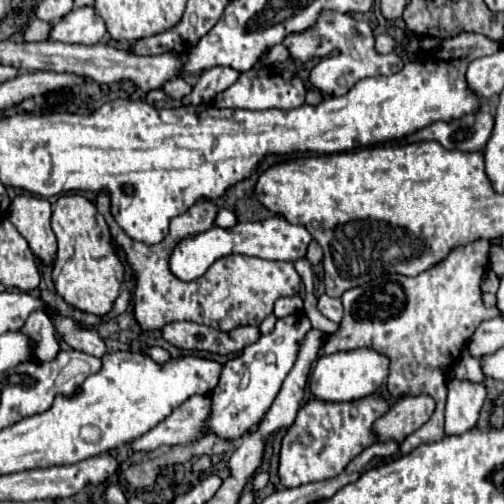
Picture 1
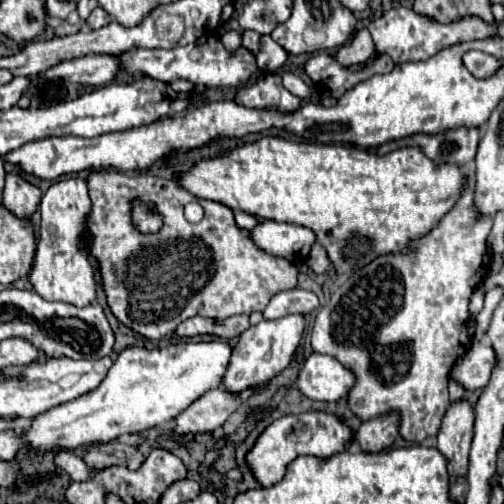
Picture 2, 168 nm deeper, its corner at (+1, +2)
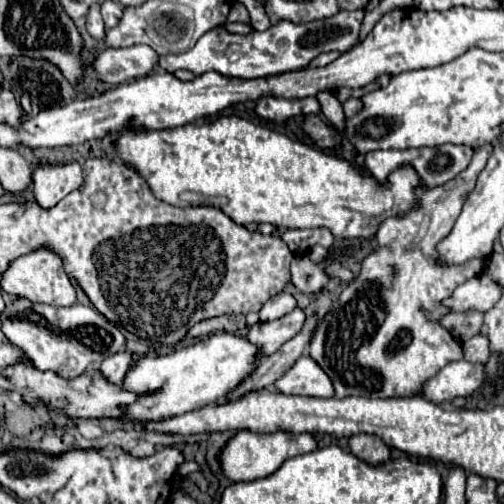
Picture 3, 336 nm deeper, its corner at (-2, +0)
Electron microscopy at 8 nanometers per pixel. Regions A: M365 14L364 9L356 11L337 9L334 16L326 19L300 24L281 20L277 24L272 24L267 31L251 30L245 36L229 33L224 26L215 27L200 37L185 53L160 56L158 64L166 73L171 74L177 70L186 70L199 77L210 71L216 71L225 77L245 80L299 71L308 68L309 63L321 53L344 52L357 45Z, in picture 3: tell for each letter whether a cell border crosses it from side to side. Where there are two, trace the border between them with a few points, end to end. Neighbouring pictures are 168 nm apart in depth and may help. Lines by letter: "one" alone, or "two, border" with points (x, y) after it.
A: one

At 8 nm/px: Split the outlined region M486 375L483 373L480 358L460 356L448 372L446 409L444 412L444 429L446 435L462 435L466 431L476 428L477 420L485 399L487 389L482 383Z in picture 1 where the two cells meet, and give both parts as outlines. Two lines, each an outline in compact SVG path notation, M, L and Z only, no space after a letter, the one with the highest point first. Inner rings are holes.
M460 356L456 363L452 366L454 375L459 379L469 379L473 383L482 383L486 375L483 373L482 361L480 358L471 356Z
M448 372L444 429L446 435L462 435L476 428L487 389L483 383L459 379Z

